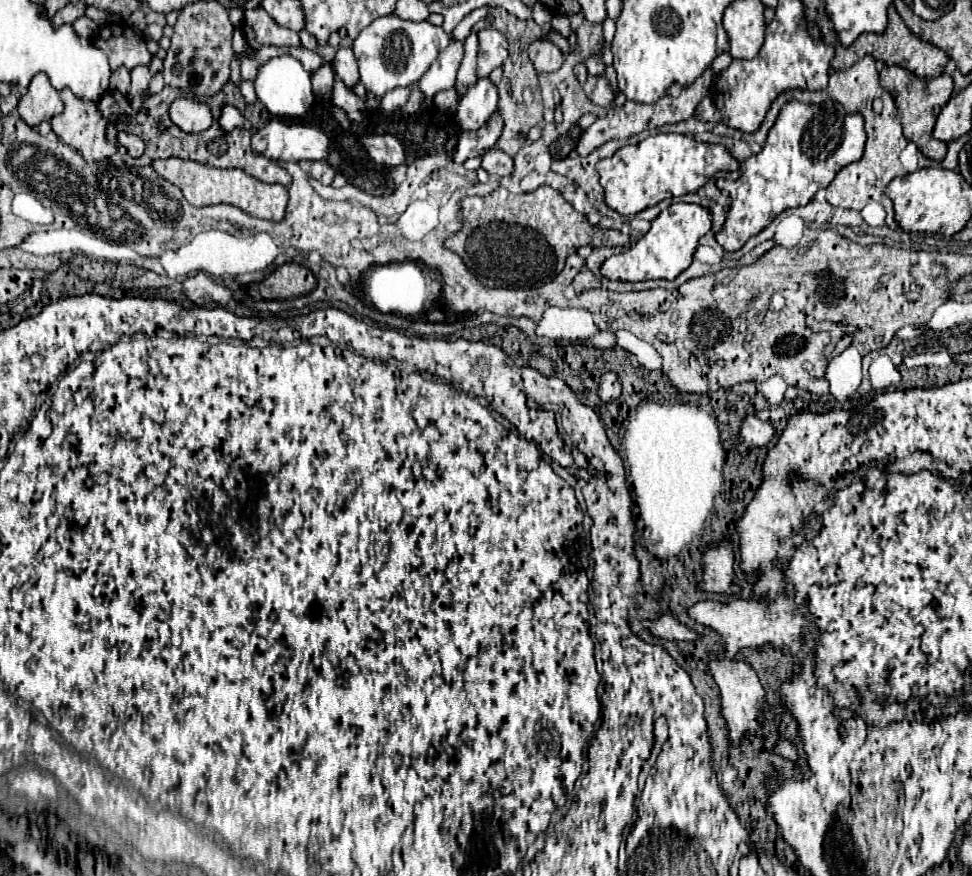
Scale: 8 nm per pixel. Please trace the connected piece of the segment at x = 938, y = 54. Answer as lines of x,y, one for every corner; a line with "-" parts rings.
890,6
890,12
888,12
888,28
886,28
886,32
884,34
864,33
858,36
856,42
853,42
852,46
846,48
846,52
844,52
844,66
852,66
854,62
862,60
868,54
872,58
876,58
876,60
882,60
888,66
902,66
902,68
914,72
920,78
930,78
930,76
942,74
942,70
946,68
946,64
950,60
946,56
946,52
942,52
934,44
926,44
924,40
918,40
918,36
914,36
906,28
904,20
900,18
900,14
892,6

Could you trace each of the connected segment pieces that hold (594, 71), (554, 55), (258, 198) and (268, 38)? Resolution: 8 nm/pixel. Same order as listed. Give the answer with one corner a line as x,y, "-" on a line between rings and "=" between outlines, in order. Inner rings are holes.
596,56
586,58
586,60
584,60
584,66
588,68
588,74
590,74
590,76
602,76
602,74
604,74
604,64
602,64
602,60
596,58
=
548,40
532,42
528,48
528,54
530,54
530,62
534,64
538,74
558,70
562,66
562,60
564,60
564,54
560,52
560,48
556,48
=
168,158
168,160
154,160
152,168
166,178
168,182
172,182
174,186
178,186
184,194
184,198
192,204
192,206
210,206
210,204
230,204
230,206
238,206
242,208
246,214
256,216
256,218
266,218
266,220
282,220
282,216
286,216
286,204
288,204
288,190
282,184
266,184
260,182
254,176
248,176
244,170
240,168
232,168
232,170
220,170
220,168
212,168
212,166
204,166
200,162
194,160
182,160
182,158
=
262,8
244,12
244,36
250,48
264,46
300,46
300,38
294,30
276,24

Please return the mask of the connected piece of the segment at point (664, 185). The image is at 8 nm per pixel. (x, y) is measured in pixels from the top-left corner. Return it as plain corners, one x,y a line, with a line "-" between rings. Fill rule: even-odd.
654,134
654,136
644,138
638,144
620,148
612,158
600,160
596,168
600,174
600,184
606,192
606,204
622,216
632,216
648,206
656,206
658,202
662,202
666,198
678,198
678,196
696,192
718,170
738,170
738,166
740,166
738,160
734,160
734,156
722,144
698,142
692,136
684,136
684,134

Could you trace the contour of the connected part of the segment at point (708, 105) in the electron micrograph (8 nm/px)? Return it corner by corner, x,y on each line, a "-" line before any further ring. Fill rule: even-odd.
706,96
696,108
696,118
700,118
702,122
708,122
714,116
714,112
716,112
716,104
714,104
712,96

